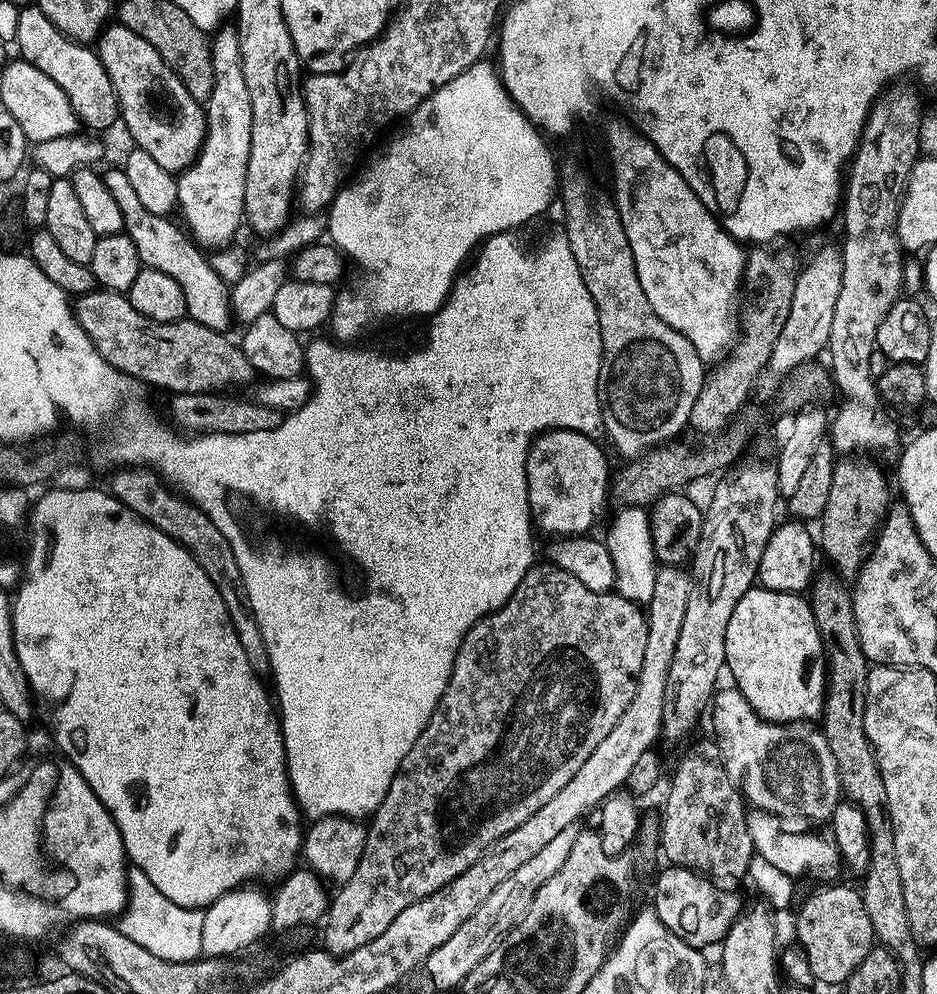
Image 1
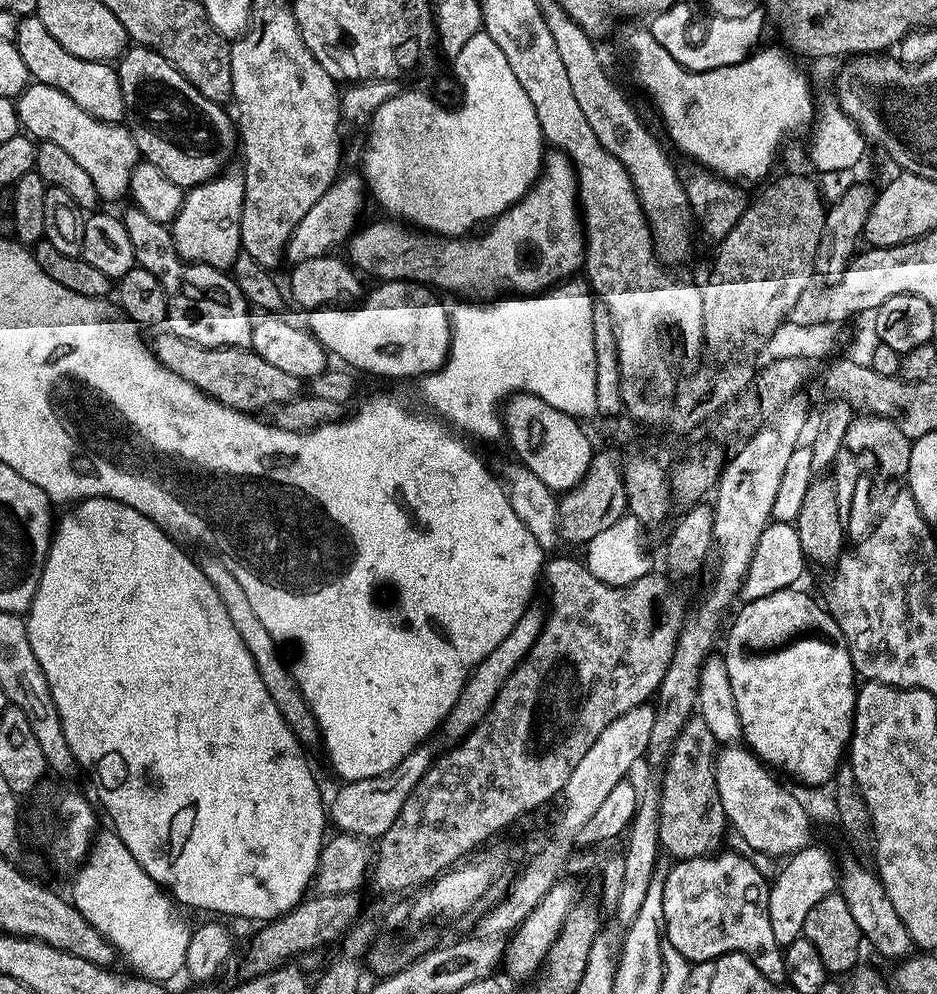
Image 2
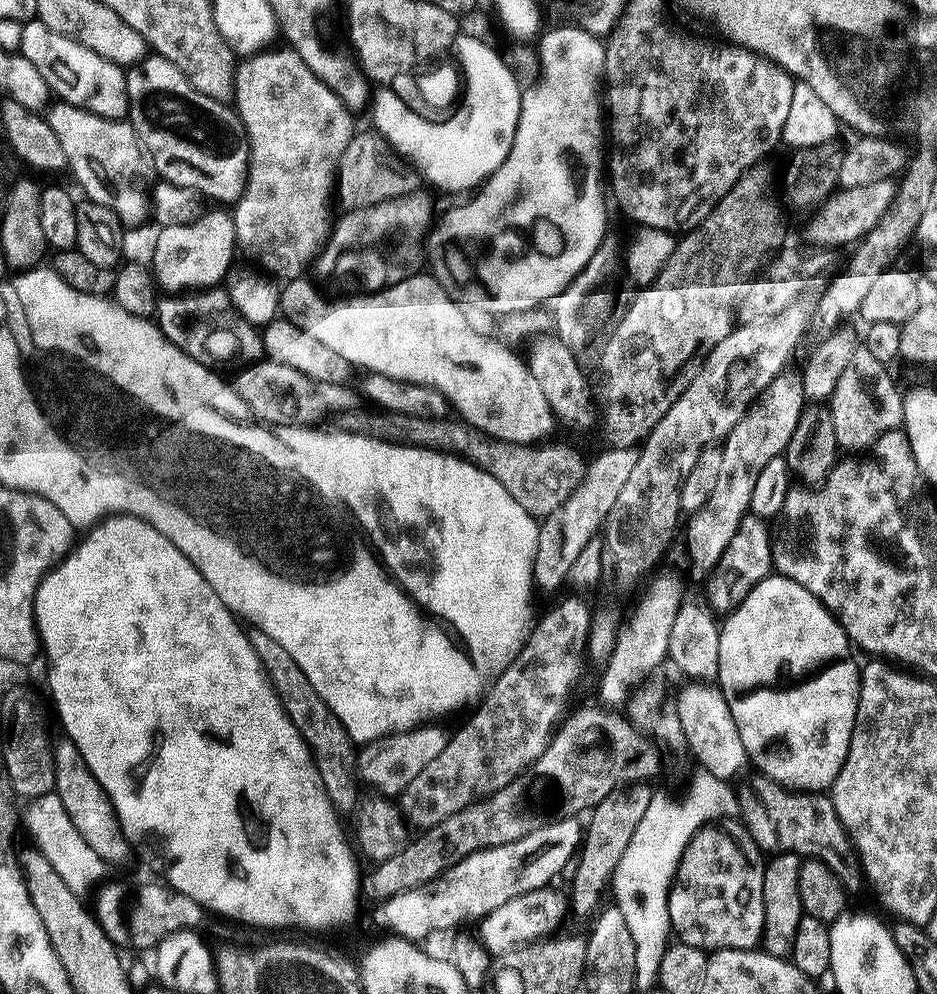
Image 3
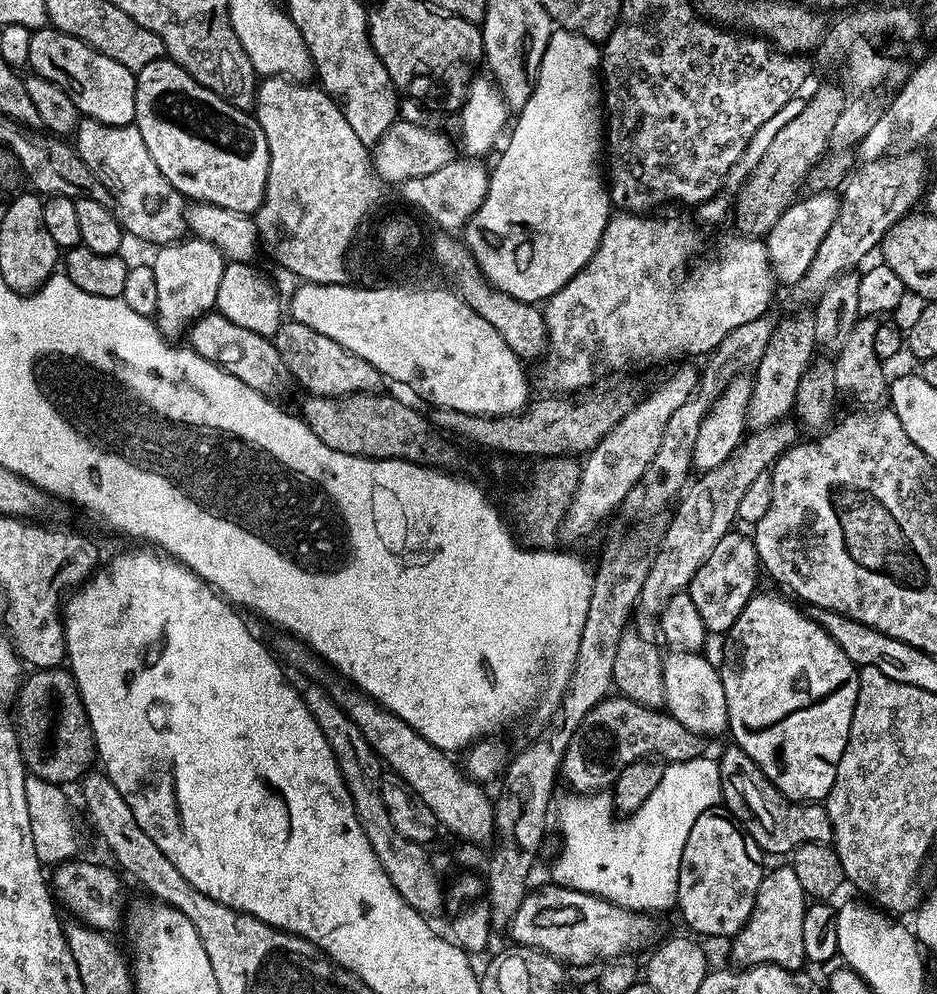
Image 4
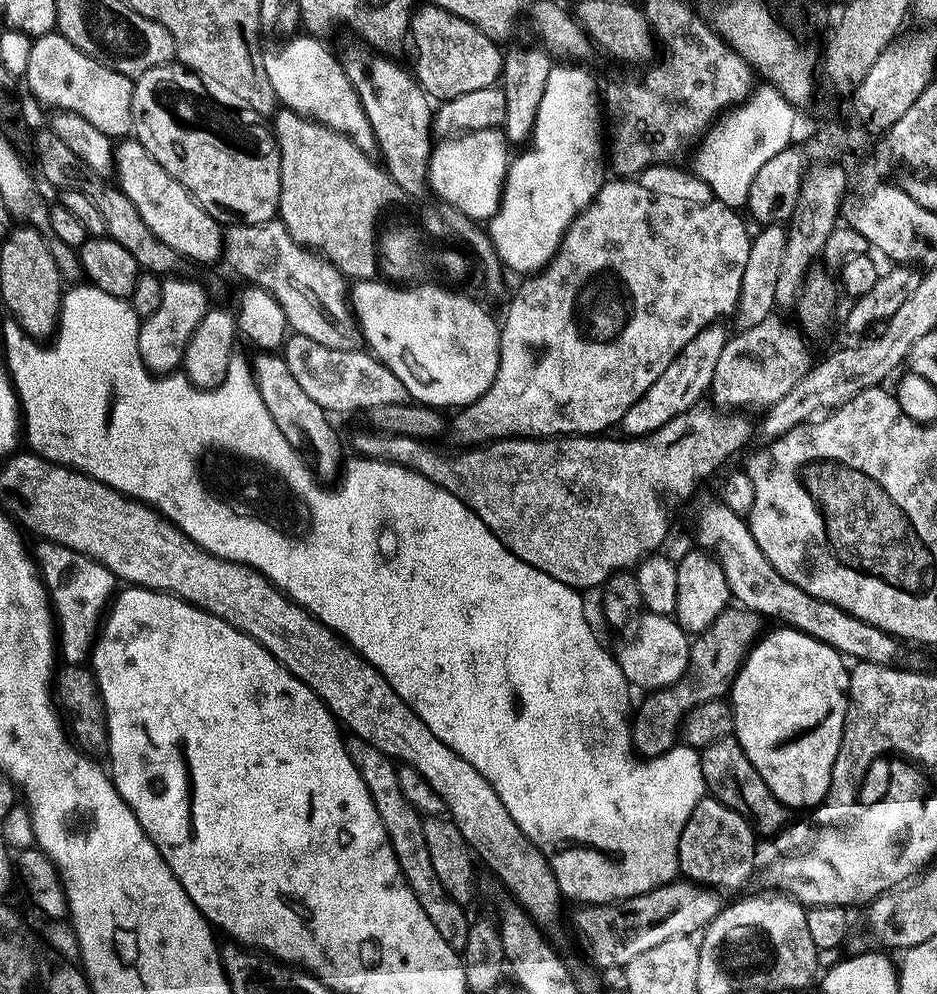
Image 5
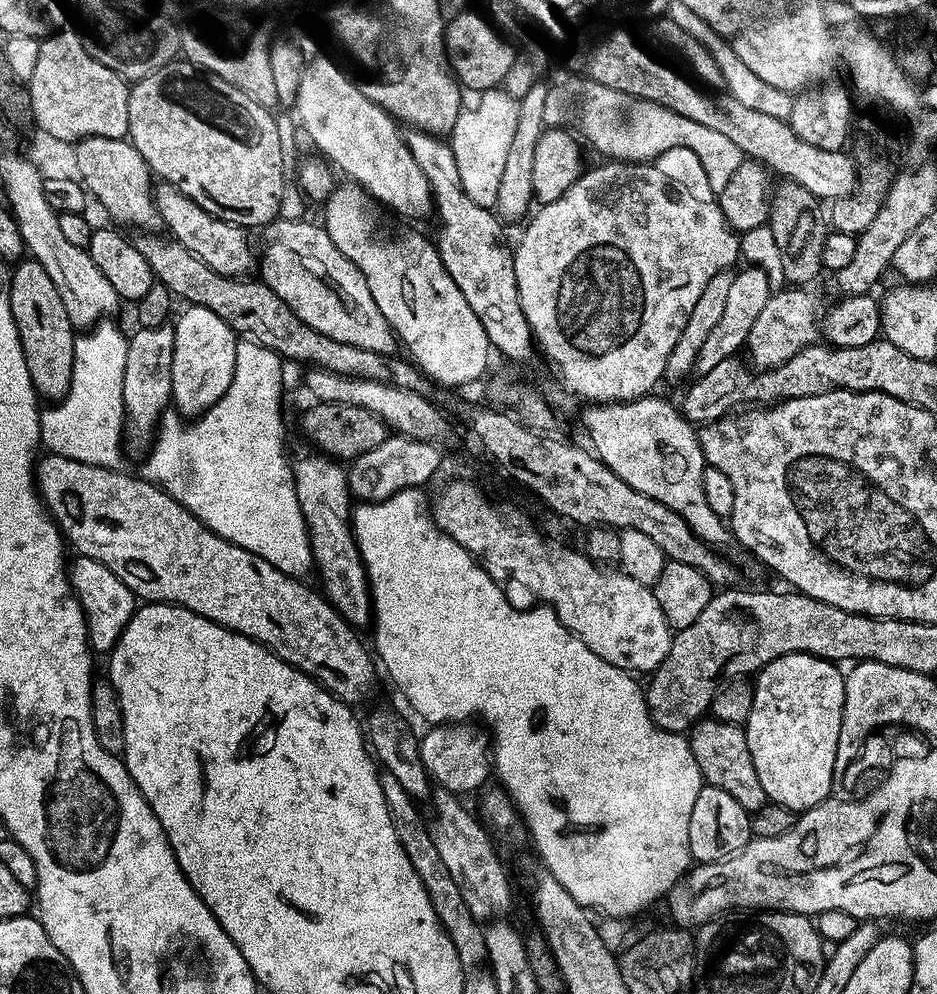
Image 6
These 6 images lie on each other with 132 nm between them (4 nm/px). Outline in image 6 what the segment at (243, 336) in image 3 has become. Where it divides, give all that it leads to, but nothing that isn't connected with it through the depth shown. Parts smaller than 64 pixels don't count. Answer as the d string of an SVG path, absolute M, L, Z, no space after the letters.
M319 450L300 452L291 461L292 477L296 480L298 506L308 524L308 541L312 545L315 571L320 571L324 583L323 595L332 603L343 620L353 626L367 625L373 619L372 594L368 586L368 572L356 545L350 519L348 473L343 463Z

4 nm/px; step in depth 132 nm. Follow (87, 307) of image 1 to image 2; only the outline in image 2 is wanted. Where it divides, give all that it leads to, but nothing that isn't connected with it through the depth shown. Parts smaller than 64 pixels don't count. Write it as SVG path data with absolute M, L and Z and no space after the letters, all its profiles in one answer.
M170 331L161 332L161 336L150 344L157 362L227 408L260 414L275 404L290 402L301 395L302 382L294 378L294 374L286 374L278 370L278 366L270 366L270 362L266 362L266 358L258 358L251 347L203 348L186 338L178 338Z

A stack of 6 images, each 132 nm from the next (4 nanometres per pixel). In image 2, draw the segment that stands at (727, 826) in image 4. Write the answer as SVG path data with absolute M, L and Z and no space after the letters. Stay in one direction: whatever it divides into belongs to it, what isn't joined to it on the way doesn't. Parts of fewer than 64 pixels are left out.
M718 852L677 859L676 865L669 870L668 877L664 880L664 897L660 900L660 908L664 911L662 927L667 943L671 947L673 944L682 955L692 956L691 958L716 958L725 952L739 950L755 962L762 974L773 978L783 977L784 953L770 926L769 877L760 873L760 868L751 860L751 855L748 857L740 852Z

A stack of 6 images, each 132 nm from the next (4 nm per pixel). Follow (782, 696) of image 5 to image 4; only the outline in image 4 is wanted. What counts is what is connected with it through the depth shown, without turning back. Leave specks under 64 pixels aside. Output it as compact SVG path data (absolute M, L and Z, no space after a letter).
M753 595L752 599L742 610L742 614L738 614L738 618L734 622L732 629L726 633L728 645L724 648L724 664L719 665L720 677L722 678L722 686L726 694L726 706L728 707L728 727L727 731L732 732L735 747L741 748L754 763L760 767L762 774L766 774L766 778L770 778L770 782L774 782L774 786L781 794L787 796L789 800L797 802L824 802L827 801L830 790L834 786L834 778L838 774L838 762L842 762L842 754L846 750L846 742L850 734L850 722L854 718L854 706L858 698L858 682L860 681L860 673L857 665L850 662L850 658L846 658L846 654L842 654L842 650L838 646L838 642L834 642L834 638L830 638L830 634L826 634L826 630L811 615L808 616L803 612L805 609L799 603L793 602L791 599L783 600L780 596L760 596Z

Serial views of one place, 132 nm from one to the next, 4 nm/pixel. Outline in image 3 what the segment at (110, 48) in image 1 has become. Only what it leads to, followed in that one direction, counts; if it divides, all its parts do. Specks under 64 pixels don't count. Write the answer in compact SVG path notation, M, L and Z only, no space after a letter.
M155 54L145 55L144 59L127 69L126 90L127 119L152 159L152 167L161 181L186 186L207 199L209 196L212 200L239 200L244 192L244 183L248 181L248 135L235 107L206 98L206 94L194 90L186 74L182 74L174 62Z

